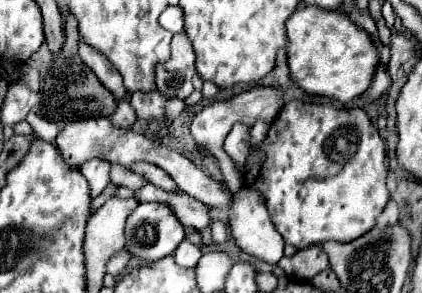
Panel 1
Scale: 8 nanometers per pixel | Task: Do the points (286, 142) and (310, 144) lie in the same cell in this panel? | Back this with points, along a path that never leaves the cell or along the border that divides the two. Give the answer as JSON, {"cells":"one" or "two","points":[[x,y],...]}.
{"cells":"one","points":[[299,151]]}

